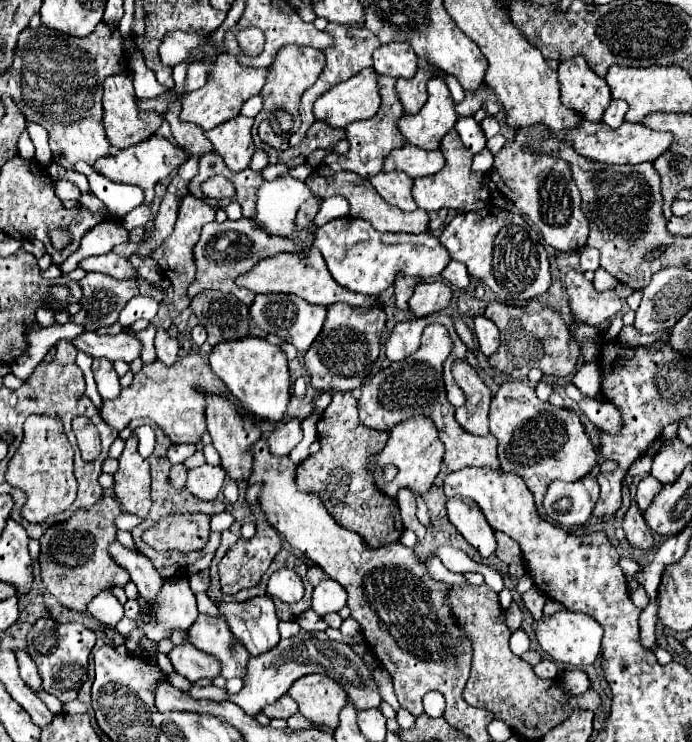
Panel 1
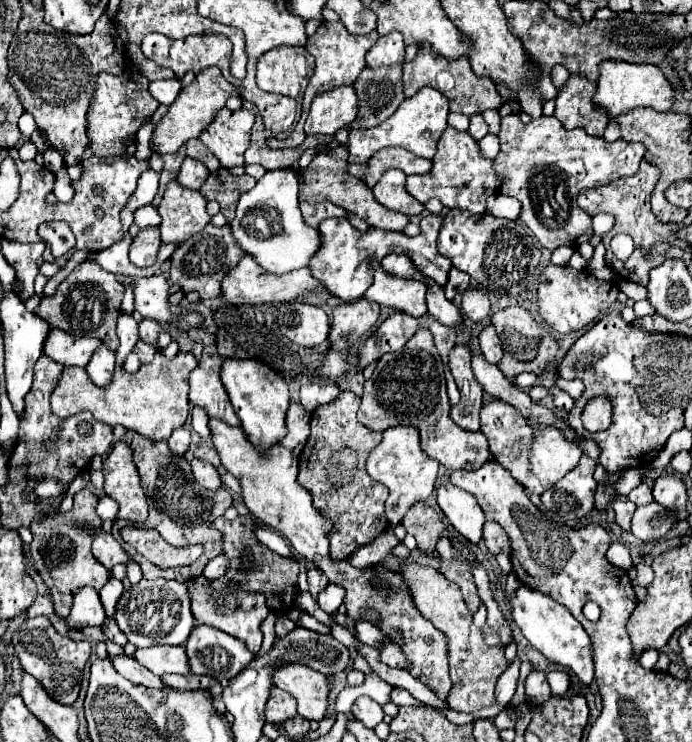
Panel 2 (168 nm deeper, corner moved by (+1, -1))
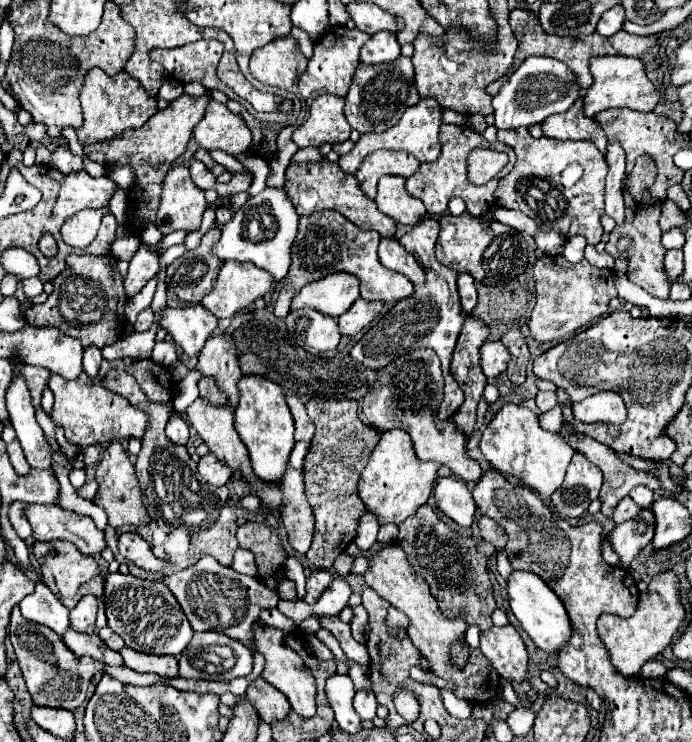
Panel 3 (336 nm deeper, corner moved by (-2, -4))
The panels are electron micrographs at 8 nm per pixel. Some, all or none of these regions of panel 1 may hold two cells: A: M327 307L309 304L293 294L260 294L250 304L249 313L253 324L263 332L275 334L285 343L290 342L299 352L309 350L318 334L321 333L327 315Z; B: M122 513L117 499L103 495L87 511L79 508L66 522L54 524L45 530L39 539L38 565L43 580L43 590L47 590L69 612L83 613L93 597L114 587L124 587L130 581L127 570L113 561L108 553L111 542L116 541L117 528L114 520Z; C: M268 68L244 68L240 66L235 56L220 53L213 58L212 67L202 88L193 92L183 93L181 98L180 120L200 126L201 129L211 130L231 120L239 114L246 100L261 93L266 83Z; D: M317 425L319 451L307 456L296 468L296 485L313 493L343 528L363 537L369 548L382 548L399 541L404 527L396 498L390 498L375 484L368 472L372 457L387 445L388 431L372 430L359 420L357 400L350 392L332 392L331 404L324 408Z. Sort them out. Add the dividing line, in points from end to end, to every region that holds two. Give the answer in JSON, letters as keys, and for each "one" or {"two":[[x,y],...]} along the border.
{"A":"one","B":"one","C":"one","D":"one"}

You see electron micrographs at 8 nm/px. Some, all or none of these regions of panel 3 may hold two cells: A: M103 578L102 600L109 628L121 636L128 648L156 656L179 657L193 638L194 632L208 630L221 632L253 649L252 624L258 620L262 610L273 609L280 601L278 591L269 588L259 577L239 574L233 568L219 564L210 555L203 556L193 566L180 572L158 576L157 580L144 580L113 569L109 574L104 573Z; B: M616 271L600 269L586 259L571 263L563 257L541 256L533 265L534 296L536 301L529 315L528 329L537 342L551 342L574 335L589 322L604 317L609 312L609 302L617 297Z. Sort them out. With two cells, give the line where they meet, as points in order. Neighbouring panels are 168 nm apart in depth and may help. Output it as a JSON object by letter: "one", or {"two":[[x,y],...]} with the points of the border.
{"A":{"two":[[157,580],[176,599],[188,620],[188,624],[194,631]]},"B":"one"}

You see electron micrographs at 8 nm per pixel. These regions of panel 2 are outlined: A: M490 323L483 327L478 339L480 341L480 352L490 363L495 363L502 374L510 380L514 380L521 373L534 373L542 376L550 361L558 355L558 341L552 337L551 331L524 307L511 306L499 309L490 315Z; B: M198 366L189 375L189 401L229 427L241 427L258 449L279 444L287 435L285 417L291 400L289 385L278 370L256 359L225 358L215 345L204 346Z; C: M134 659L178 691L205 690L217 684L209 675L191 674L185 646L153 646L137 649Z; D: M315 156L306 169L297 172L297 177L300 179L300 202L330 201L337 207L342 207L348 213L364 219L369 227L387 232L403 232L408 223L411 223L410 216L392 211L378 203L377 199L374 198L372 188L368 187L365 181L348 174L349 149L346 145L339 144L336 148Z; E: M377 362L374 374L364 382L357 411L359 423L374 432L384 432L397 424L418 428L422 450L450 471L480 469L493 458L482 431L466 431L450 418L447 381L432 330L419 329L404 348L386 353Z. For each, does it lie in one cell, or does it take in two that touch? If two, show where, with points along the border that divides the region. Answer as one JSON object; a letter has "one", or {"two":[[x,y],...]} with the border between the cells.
{"A":{"two":[[490,322],[502,349],[502,354],[497,364]]},"B":{"two":[[225,358],[220,365],[219,378],[241,426]]},"C":{"two":[[190,674],[167,673],[162,676]]},"D":"one","E":"one"}

